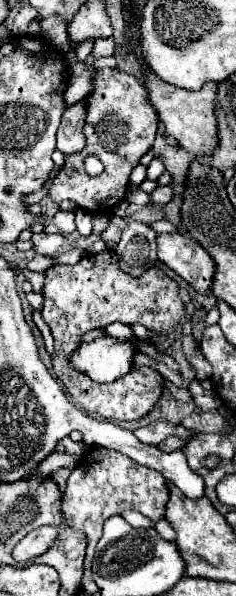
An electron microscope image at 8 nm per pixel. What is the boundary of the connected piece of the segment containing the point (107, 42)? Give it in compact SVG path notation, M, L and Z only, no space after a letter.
M110 36L110 38L100 38L100 40L96 40L96 44L94 44L94 52L88 56L88 60L86 60L86 66L90 68L90 70L94 70L94 60L96 58L100 58L100 56L112 56L114 54L114 38Z

